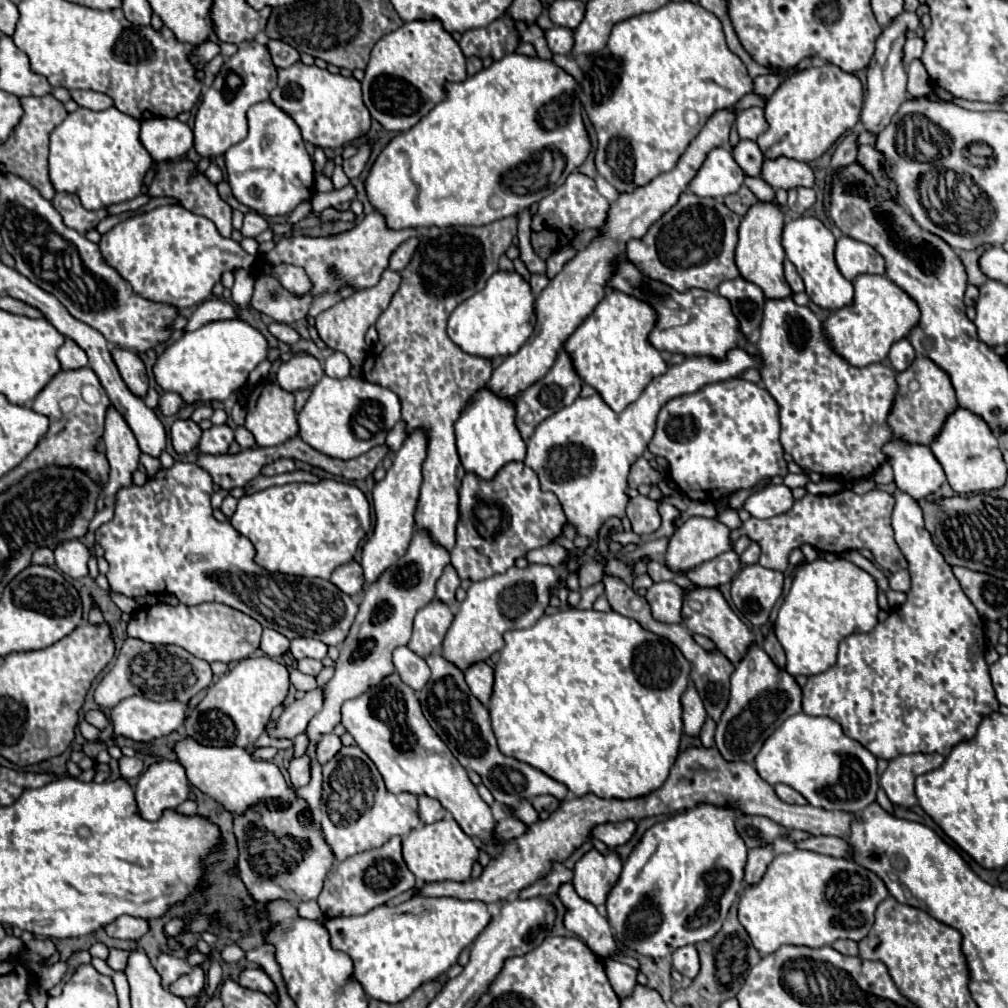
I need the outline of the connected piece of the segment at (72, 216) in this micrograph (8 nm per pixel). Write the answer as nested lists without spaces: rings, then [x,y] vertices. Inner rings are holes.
[[[56,192],[52,204],[60,212],[60,216],[64,218],[64,224],[74,228],[76,232],[82,232],[82,234],[86,234],[90,228],[96,228],[96,224],[100,220],[108,218],[106,210],[86,210],[86,208],[82,208],[78,196],[68,194],[68,192]]]

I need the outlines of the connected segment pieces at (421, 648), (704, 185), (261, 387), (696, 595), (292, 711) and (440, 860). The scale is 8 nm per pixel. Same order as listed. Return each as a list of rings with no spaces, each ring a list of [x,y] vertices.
[[[432,600],[416,614],[414,634],[412,634],[412,640],[408,642],[408,648],[422,658],[434,654],[442,646],[442,640],[452,620],[454,620],[454,614],[450,606],[440,600]]]
[[[720,146],[706,156],[702,168],[690,182],[690,190],[700,198],[724,198],[738,192],[742,184],[744,172],[734,162],[732,152]]]
[[[258,384],[248,396],[248,416],[244,424],[252,434],[258,446],[278,446],[288,438],[298,434],[298,422],[294,414],[294,394],[282,390],[278,384]]]
[[[698,588],[694,592],[686,592],[684,606],[682,606],[682,616],[684,616],[684,624],[688,626],[690,632],[696,632],[696,634],[702,634],[702,636],[710,638],[716,644],[716,648],[732,664],[738,664],[738,660],[742,660],[742,656],[746,656],[746,652],[750,650],[750,644],[756,642],[756,636],[732,612],[732,608],[728,606],[728,602],[724,600],[724,596],[718,588]]]
[[[316,688],[312,692],[306,692],[302,700],[296,700],[294,704],[286,706],[278,720],[270,720],[266,732],[276,740],[282,738],[294,740],[300,732],[306,730],[306,724],[312,720],[312,716],[320,712],[320,708],[322,708],[322,690]]]
[[[448,816],[434,824],[420,824],[410,834],[406,834],[402,838],[402,856],[418,882],[466,882],[470,878],[472,864],[478,860],[478,848],[474,840],[462,832],[456,820]]]

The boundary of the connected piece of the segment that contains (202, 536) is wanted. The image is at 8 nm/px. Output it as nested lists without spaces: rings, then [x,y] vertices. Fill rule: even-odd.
[[[176,462],[170,470],[162,468],[154,478],[148,478],[144,486],[122,488],[116,494],[114,518],[96,530],[96,542],[104,548],[106,560],[110,564],[110,570],[106,574],[110,590],[128,598],[170,592],[186,606],[218,602],[252,616],[264,628],[272,628],[284,634],[288,640],[294,640],[296,636],[306,636],[320,640],[326,646],[338,646],[346,638],[354,622],[358,604],[328,580],[298,578],[290,574],[268,572],[266,568],[258,566],[254,560],[256,550],[252,542],[240,532],[236,532],[232,524],[214,520],[210,506],[212,494],[214,490],[210,474],[198,464],[190,462]],[[188,554],[202,554],[202,560],[190,564],[186,560]]]

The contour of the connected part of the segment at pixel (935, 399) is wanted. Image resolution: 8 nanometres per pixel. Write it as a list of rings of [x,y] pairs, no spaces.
[[[918,356],[908,370],[896,374],[896,382],[898,382],[898,394],[892,412],[888,416],[888,424],[894,436],[906,444],[932,446],[948,416],[958,408],[950,376],[946,376],[946,372],[942,372],[942,368],[938,368],[930,358]]]

